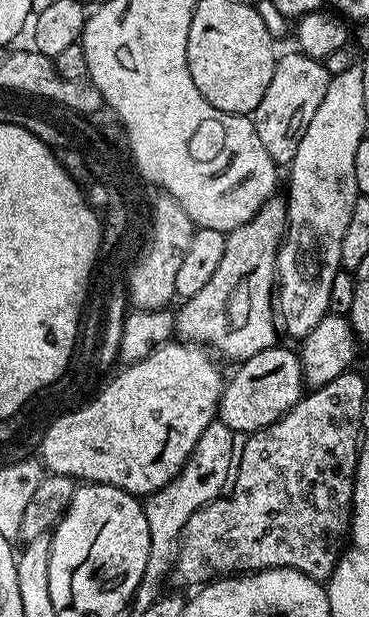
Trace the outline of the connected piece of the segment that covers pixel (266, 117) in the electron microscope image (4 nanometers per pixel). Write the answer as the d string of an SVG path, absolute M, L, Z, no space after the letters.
M293 50L277 55L274 66L274 78L262 94L262 102L250 114L254 130L258 134L266 154L277 166L291 165L294 154L298 154L298 145L302 134L306 134L322 98L326 98L326 86L330 79L326 66L319 59L305 55L300 50Z

